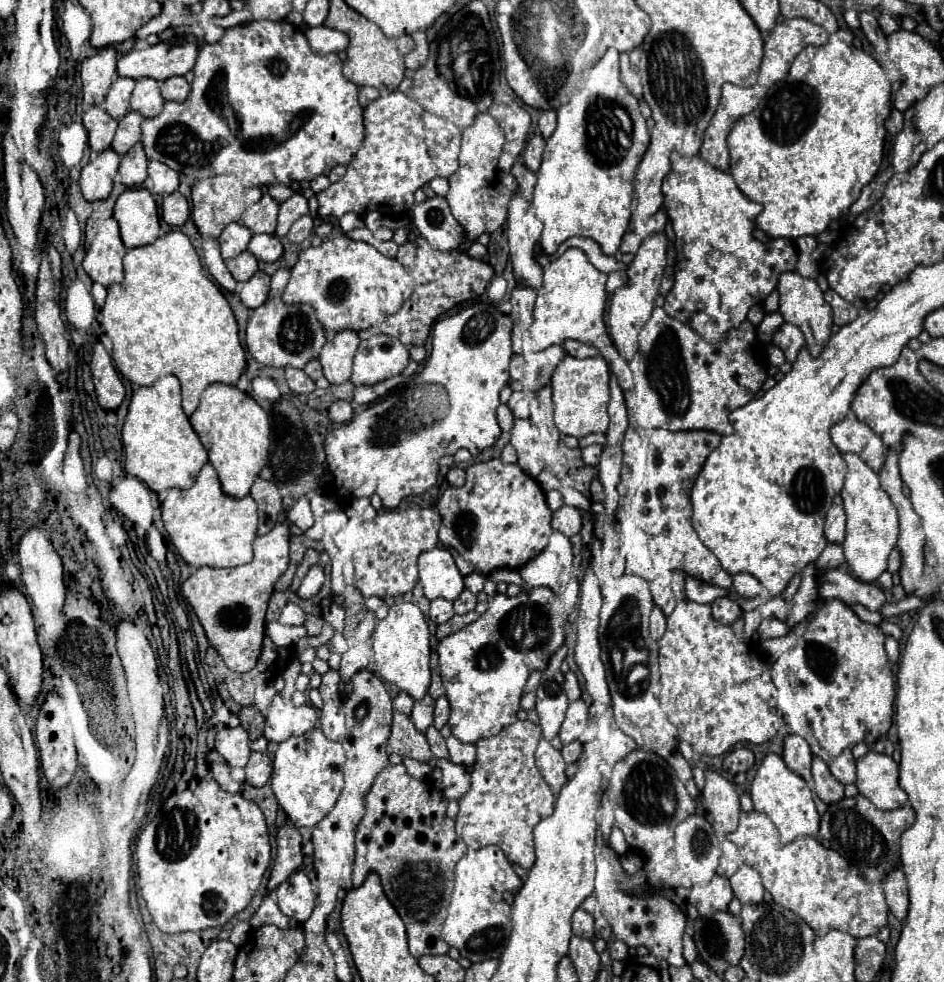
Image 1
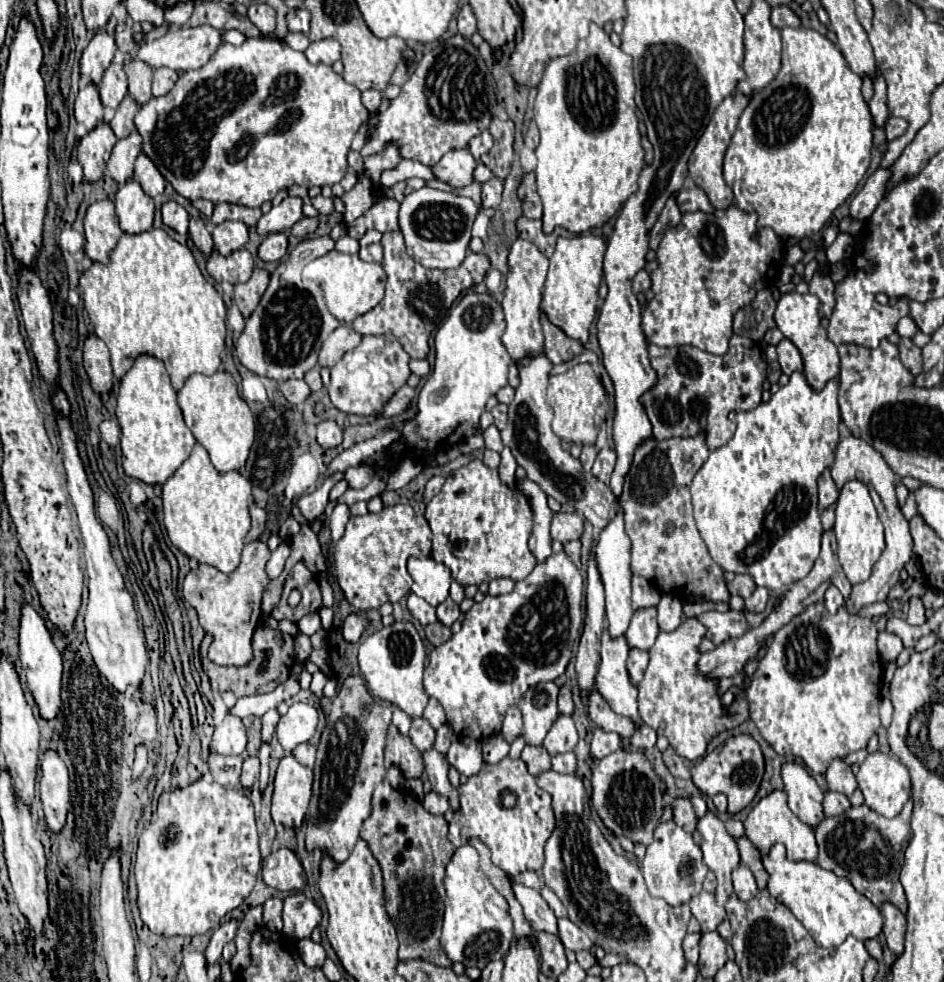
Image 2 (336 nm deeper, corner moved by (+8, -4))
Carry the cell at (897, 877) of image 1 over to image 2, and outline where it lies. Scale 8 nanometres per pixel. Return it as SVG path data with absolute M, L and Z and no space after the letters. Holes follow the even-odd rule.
M883 903L881 905L881 913L885 919L883 925L883 933L887 937L887 947L891 949L893 955L901 955L903 953L903 939L905 939L905 915L891 903Z

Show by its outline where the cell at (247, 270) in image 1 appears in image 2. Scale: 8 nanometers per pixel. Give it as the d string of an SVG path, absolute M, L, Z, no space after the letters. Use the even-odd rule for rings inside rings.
M245 247L233 251L231 255L221 255L213 251L213 255L207 261L207 273L217 283L223 283L223 281L229 281L231 285L243 283L253 273L253 257Z

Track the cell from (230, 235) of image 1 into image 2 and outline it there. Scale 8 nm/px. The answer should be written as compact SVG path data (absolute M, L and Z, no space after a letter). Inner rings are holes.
M225 221L221 225L215 225L213 229L213 241L215 249L221 255L229 255L247 243L247 225L241 221Z

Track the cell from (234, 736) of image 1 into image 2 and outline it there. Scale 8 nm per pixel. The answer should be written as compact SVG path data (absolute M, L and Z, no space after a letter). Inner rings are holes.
M227 715L213 733L211 749L221 753L221 755L241 755L247 745L247 735L245 735L245 725L239 717Z

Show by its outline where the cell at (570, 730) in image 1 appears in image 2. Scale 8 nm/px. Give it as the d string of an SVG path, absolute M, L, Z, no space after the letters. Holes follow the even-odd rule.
M559 715L559 719L553 723L551 731L547 733L543 747L549 751L549 755L559 755L573 751L577 745L577 729L573 725L573 719L567 715Z

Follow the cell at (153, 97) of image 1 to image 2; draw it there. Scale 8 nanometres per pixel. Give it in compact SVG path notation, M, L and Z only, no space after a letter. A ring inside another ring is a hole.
M129 61L125 63L125 71L129 77L129 95L143 105L151 99L151 79L153 79L153 69L143 63L143 61Z

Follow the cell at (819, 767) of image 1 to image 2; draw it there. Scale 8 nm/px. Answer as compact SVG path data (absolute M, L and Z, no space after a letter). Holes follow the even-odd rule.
M827 791L825 799L823 799L823 809L827 817L835 817L835 815L843 815L845 811L849 811L849 799L843 793L835 793L835 791Z

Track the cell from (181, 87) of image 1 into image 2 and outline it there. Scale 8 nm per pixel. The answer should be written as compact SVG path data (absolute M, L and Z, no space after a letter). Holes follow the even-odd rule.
M169 67L155 69L155 75L153 75L153 95L155 97L161 97L161 95L169 93L175 87L177 77L179 77L177 71L173 71Z

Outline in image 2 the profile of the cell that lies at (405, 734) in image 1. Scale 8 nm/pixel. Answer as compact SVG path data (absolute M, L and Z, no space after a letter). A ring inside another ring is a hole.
M389 727L387 733L387 747L385 747L385 763L397 765L403 771L405 779L417 779L421 777L425 765L423 755L417 751L417 747L411 743L409 737L401 735L397 727Z

